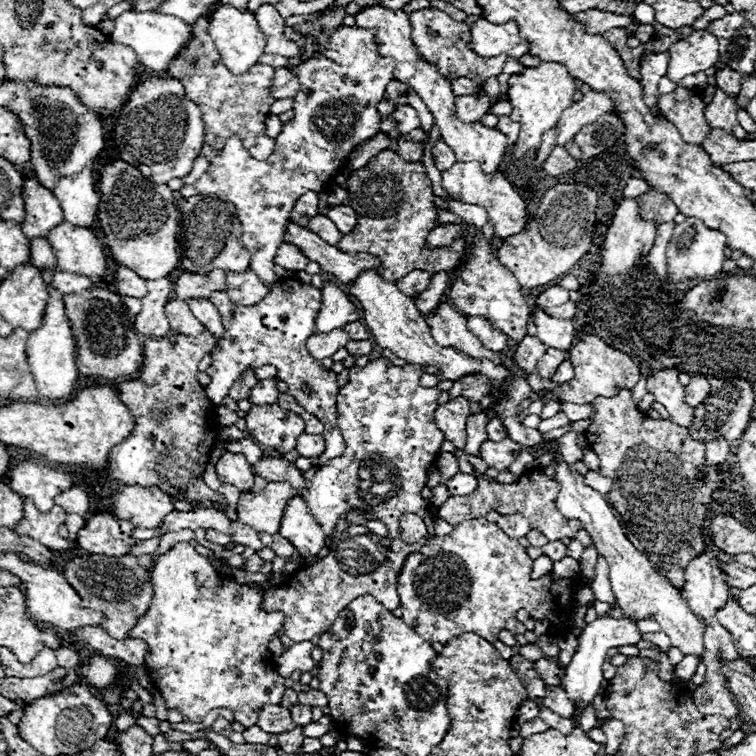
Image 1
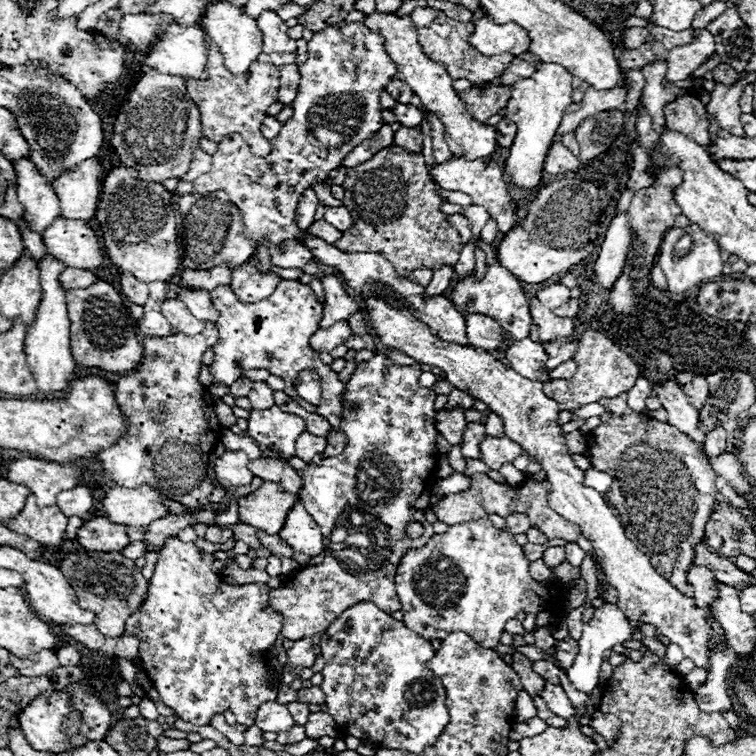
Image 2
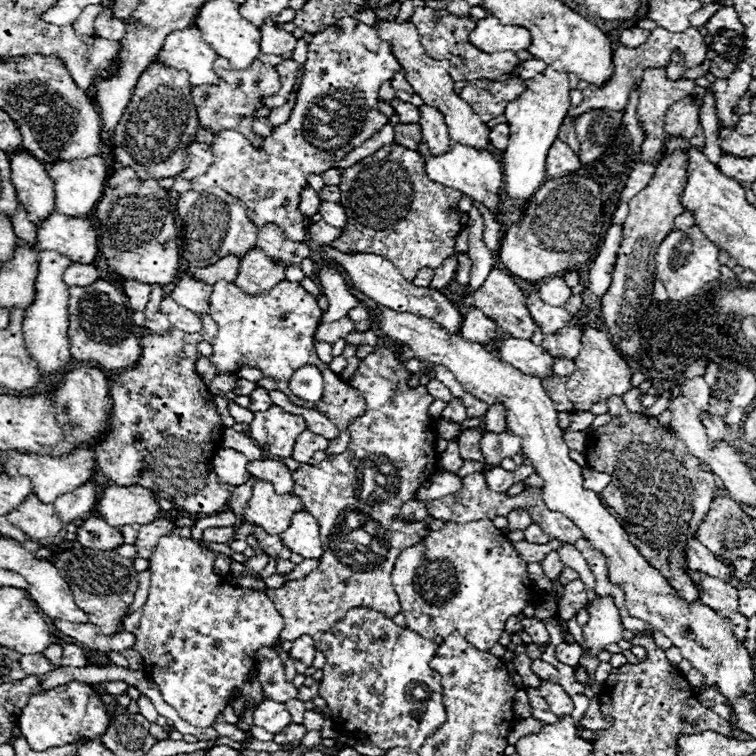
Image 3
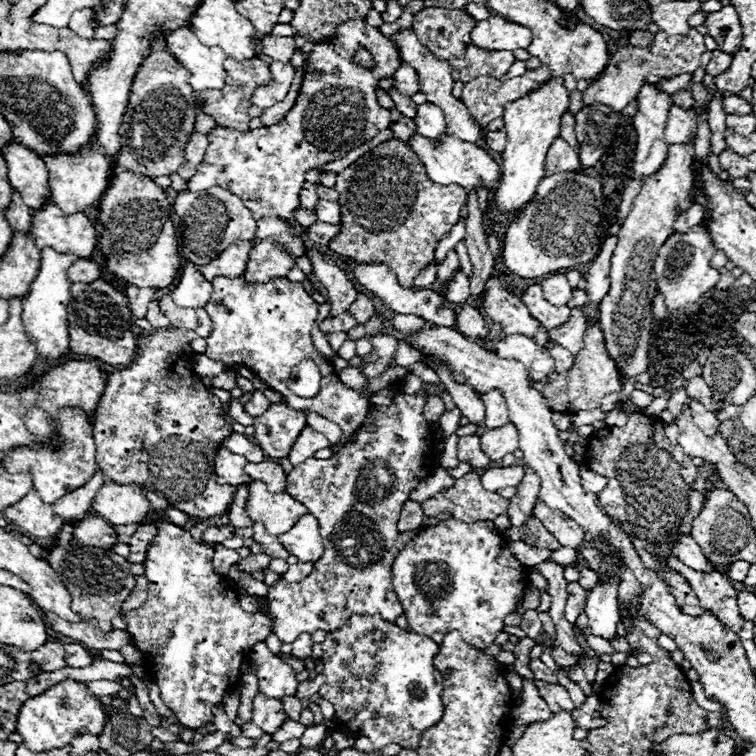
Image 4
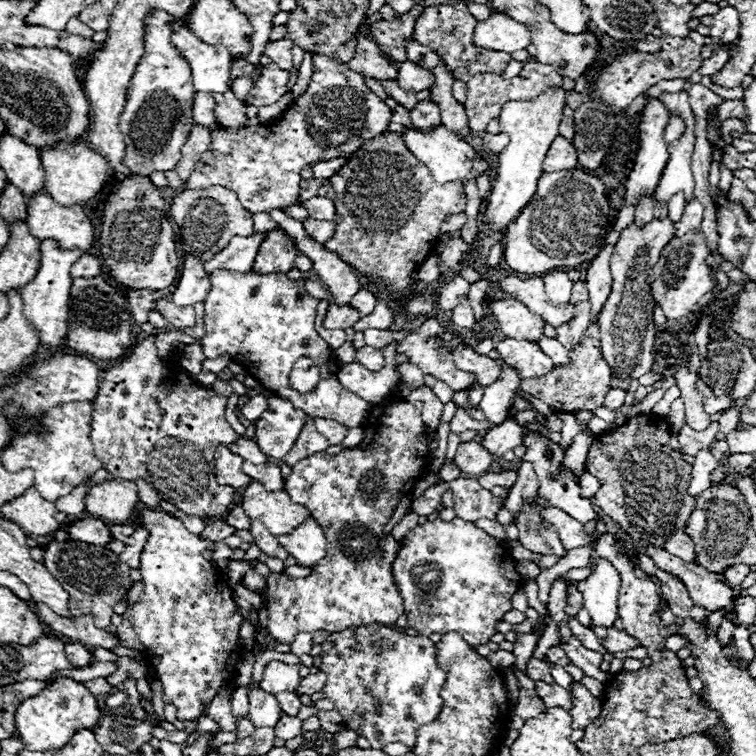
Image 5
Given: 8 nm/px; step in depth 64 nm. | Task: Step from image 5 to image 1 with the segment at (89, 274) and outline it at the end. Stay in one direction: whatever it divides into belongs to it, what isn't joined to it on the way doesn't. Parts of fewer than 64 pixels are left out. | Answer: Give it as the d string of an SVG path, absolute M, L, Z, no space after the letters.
M56 272L52 276L52 282L50 286L54 290L58 290L62 296L66 294L76 294L76 292L82 292L82 290L88 290L90 288L90 280L88 278L82 278L78 274L70 274L70 272Z

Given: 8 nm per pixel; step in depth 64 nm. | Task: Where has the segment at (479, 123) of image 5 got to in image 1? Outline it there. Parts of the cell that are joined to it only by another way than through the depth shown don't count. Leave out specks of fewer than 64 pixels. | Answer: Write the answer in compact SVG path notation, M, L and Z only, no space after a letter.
M482 90L470 96L456 96L456 116L462 122L480 120L488 112L488 108L492 108L492 104Z

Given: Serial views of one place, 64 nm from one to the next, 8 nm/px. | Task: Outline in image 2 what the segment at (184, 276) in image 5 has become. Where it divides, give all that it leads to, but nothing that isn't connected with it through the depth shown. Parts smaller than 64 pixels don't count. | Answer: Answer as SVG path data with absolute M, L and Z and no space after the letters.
M178 290L178 300L186 304L186 308L202 322L218 322L218 310L210 302L210 292L198 292L198 290Z

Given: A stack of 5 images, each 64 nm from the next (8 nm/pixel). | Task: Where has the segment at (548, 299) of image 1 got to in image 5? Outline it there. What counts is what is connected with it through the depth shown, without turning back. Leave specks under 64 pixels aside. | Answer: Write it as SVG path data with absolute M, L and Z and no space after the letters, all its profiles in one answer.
M556 270L556 272L550 272L544 276L544 290L554 304L566 304L566 302L570 302L572 282L566 272Z

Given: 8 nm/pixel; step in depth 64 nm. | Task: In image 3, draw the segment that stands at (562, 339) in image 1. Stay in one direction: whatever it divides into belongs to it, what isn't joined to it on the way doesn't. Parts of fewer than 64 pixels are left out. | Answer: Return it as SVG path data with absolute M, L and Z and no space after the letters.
M532 292L526 298L526 306L534 318L534 322L540 326L542 334L556 334L558 330L566 328L570 322L570 314L564 308L556 308L556 306L548 306L546 302L540 300L538 292Z

